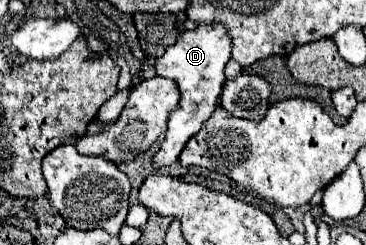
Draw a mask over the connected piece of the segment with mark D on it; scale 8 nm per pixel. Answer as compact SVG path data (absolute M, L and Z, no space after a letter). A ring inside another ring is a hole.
M196 26L194 32L184 32L182 38L170 48L166 48L166 54L156 60L156 74L164 78L176 80L180 88L180 104L174 114L168 118L168 132L160 146L160 150L152 158L152 168L160 170L178 160L178 154L182 152L182 146L188 138L192 138L202 124L210 118L210 114L216 108L216 100L224 86L224 66L230 60L230 38L224 30L224 26Z

